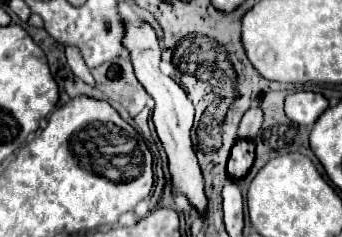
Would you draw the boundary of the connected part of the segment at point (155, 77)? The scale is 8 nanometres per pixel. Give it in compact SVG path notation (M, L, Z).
M127 24L123 44L131 52L131 62L133 62L137 80L143 84L147 94L155 100L153 122L155 122L159 140L163 144L163 150L169 158L169 170L171 170L171 176L173 176L173 184L189 198L189 202L195 208L199 208L199 212L203 212L205 202L207 202L207 198L203 194L203 176L199 172L197 156L193 152L193 144L191 144L191 136L189 136L191 134L191 124L193 124L193 104L175 80L161 74L161 70L159 70L161 50L159 50L157 36L155 36L153 28L149 28L149 24L143 24L141 28L133 28L133 26Z

